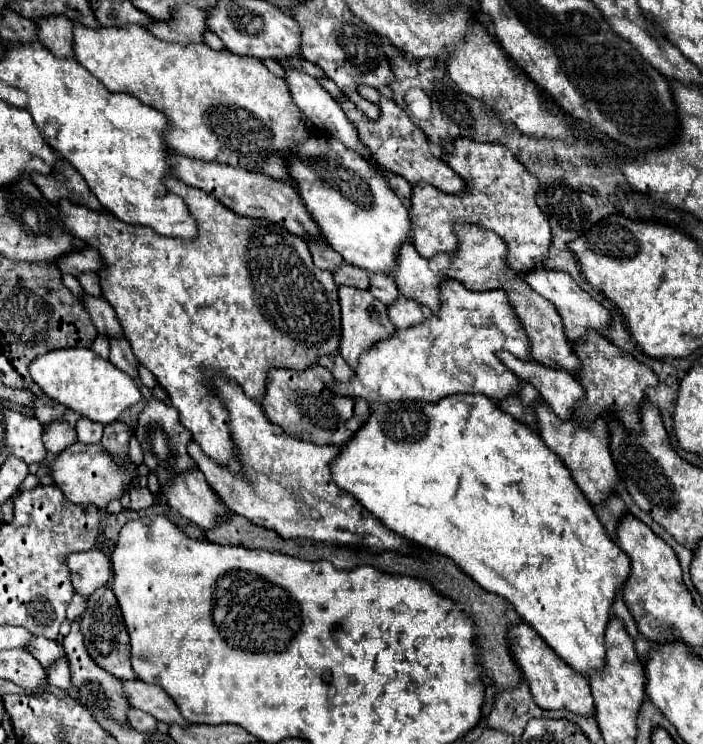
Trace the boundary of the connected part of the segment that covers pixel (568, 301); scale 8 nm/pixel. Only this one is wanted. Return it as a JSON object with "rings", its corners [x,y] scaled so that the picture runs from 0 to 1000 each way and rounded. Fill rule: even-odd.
{"rings":[[[767,362],[767,364],[758,364],[755,370],[747,370],[744,372],[755,388],[761,388],[767,397],[772,397],[775,402],[781,402],[795,423],[801,426],[801,437],[804,437],[804,450],[809,458],[824,458],[824,456],[832,456],[832,450],[841,445],[849,445],[852,450],[863,450],[866,442],[869,442],[869,421],[855,410],[849,407],[835,391],[829,391],[818,375],[807,367],[798,367],[798,364],[784,364],[784,362]]]}

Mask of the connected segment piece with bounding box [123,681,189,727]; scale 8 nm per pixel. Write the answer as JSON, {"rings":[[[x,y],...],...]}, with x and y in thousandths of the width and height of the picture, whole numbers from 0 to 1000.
{"rings":[[[175,915],[175,926],[186,950],[201,953],[238,974],[246,974],[246,972],[257,977],[269,974],[255,958],[249,942],[223,921],[209,921],[203,915]]]}

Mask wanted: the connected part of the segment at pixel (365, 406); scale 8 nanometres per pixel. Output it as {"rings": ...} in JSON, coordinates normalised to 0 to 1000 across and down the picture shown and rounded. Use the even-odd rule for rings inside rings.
{"rings":[[[451,488],[431,501],[391,496],[380,509],[380,528],[371,539],[371,547],[385,569],[394,569],[403,574],[403,579],[408,579],[408,585],[420,590],[431,590],[448,598],[491,598],[522,569],[528,547],[525,542],[516,542],[516,536],[505,539],[479,534],[465,515],[474,515],[474,507]]]}

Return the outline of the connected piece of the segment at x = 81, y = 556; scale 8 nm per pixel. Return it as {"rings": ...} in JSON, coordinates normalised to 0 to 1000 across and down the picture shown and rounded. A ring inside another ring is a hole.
{"rings":[[[141,738],[104,743],[101,749],[95,749],[95,757],[101,767],[101,784],[107,794],[118,802],[127,802],[158,776],[158,754]]]}

